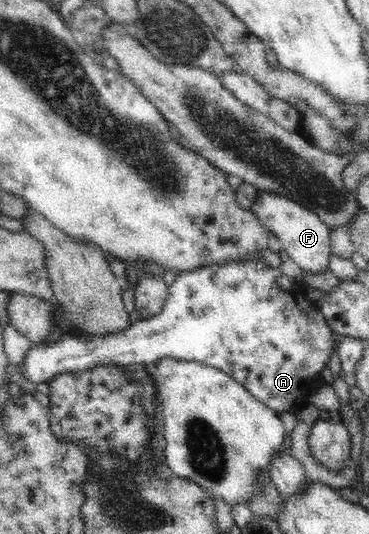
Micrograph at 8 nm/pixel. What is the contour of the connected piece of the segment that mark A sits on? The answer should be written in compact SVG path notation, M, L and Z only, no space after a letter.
M229 261L178 275L168 287L163 309L153 317L129 325L128 330L91 339L82 339L73 332L63 334L63 339L51 347L33 345L19 368L24 377L38 384L51 381L59 373L81 373L95 369L97 365L154 365L165 358L195 361L228 374L245 387L253 398L278 414L298 412L309 402L309 395L321 383L321 373L329 365L331 353L337 353L337 343L327 322L319 311L319 305L315 307L313 302L309 302L304 290L296 282L289 281L280 268L271 267L263 261Z

